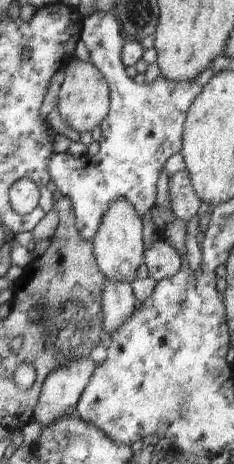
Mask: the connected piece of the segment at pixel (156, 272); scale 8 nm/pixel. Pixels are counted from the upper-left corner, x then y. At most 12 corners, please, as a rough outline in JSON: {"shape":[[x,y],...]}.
{"shape":[[161,235],[145,251],[149,276],[179,272],[183,257]]}

